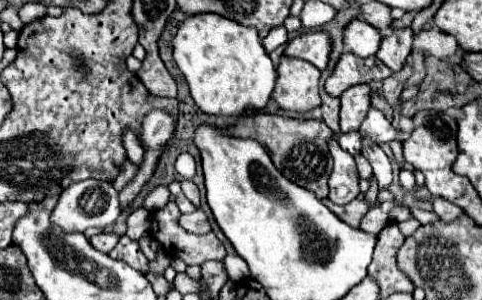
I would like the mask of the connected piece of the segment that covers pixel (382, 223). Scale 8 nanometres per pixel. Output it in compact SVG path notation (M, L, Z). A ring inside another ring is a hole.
M396 200L394 202L381 202L377 206L373 206L361 220L359 228L363 232L369 232L369 234L379 234L387 224L389 224L389 212L393 206L400 206Z

